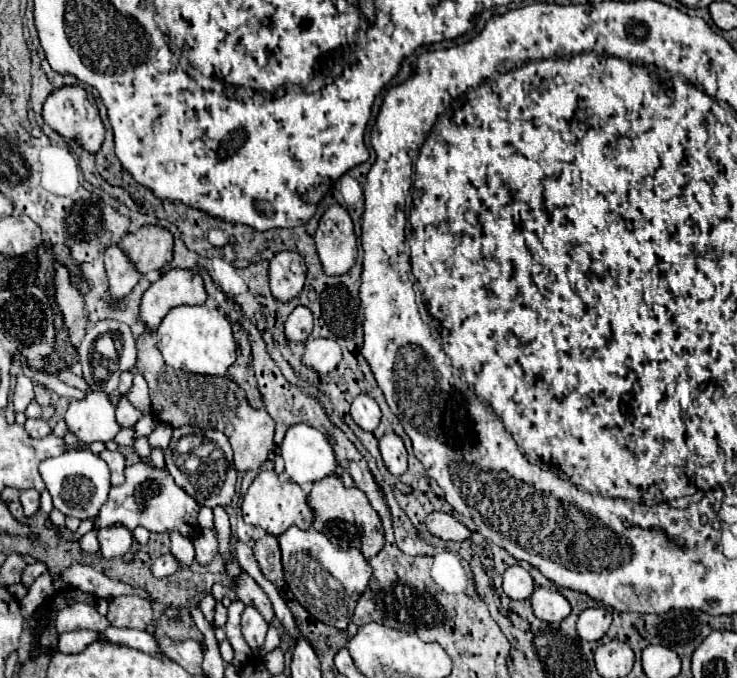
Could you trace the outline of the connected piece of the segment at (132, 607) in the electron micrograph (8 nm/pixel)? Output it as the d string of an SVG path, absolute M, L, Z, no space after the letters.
M117 596L109 602L107 614L111 626L115 628L135 628L145 630L153 622L151 600L141 596Z

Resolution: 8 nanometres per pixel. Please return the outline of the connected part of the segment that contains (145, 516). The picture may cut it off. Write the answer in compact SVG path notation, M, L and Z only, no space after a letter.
M139 462L139 464L125 468L125 482L121 486L111 488L109 500L97 514L93 530L111 528L115 524L121 524L129 530L137 526L143 526L149 532L179 530L183 536L193 538L199 530L197 512L199 512L199 504L173 482L171 474L165 468L157 470L147 462Z

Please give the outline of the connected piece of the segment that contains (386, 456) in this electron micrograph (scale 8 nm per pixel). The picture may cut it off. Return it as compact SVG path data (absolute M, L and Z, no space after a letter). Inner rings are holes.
M385 434L379 440L379 450L381 450L381 458L387 466L387 470L393 476L401 476L403 472L407 472L407 452L403 446L403 440L395 434Z

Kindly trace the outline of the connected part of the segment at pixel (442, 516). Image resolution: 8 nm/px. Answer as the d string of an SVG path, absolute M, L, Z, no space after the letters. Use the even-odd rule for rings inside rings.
M431 512L425 518L425 524L427 524L427 530L441 540L463 542L465 538L471 536L471 532L459 520L455 520L453 516L449 516L445 512Z

